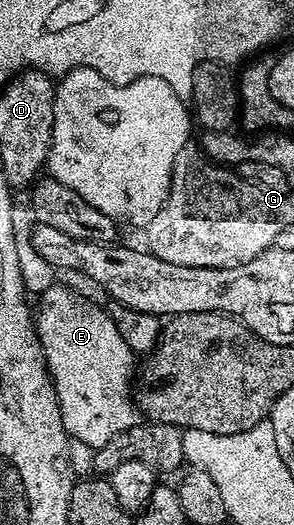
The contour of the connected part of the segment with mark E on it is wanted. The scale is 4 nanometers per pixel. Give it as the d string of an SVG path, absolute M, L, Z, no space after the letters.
M54 284L42 296L42 305L36 308L36 327L42 350L58 395L58 405L67 436L79 440L95 450L103 448L114 436L120 435L126 428L139 423L140 412L132 395L132 381L136 376L136 354L120 338L112 322L109 311L97 308L90 300L85 300L78 292Z

